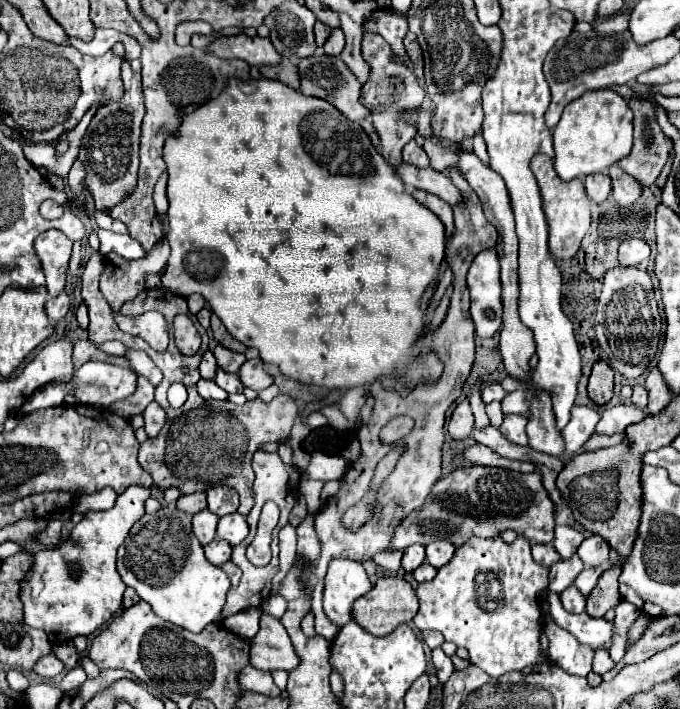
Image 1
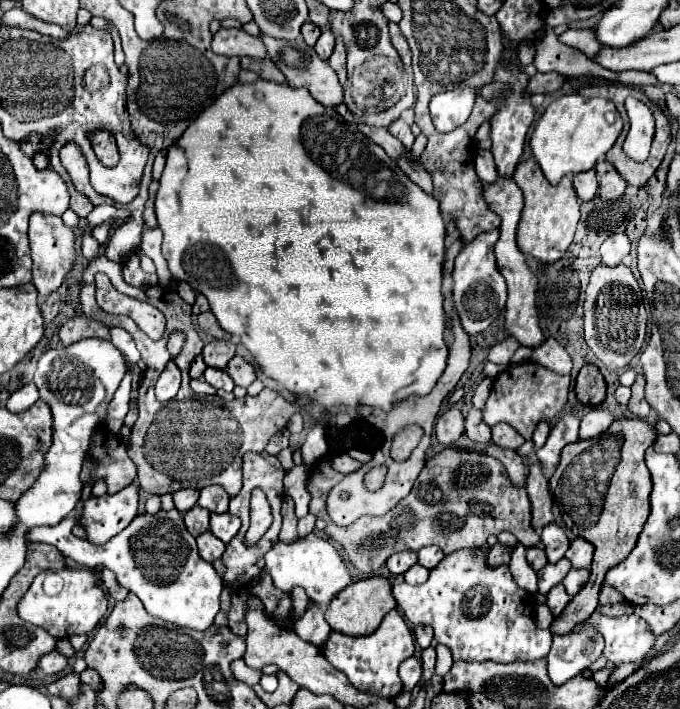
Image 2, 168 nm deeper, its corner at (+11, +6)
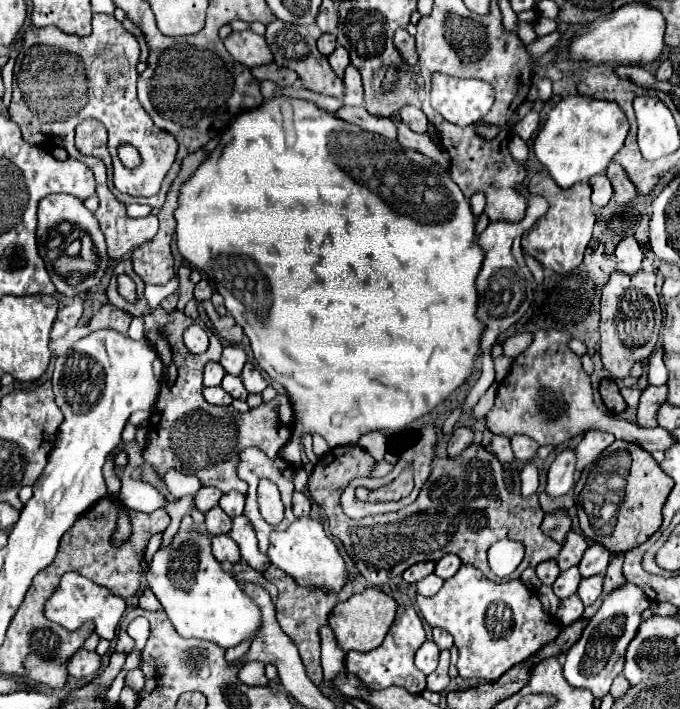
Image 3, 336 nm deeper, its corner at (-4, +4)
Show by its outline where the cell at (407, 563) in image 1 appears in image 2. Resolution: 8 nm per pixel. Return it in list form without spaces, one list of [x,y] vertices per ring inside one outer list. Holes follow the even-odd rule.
[[[401,551],[401,553],[395,553],[395,555],[391,555],[387,559],[387,569],[393,575],[403,575],[415,563],[417,563],[417,553],[413,553],[413,551]]]

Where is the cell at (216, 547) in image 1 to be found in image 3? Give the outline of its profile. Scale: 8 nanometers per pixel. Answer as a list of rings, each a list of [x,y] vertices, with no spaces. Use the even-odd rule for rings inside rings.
[[[230,535],[212,537],[212,555],[216,557],[218,563],[224,563],[224,565],[234,565],[240,561],[238,545],[232,541]]]

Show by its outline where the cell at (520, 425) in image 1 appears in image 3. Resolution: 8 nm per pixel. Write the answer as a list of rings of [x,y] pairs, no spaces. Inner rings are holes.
[[[514,435],[512,437],[512,451],[520,463],[528,463],[530,459],[534,459],[538,447],[540,445],[526,435]]]

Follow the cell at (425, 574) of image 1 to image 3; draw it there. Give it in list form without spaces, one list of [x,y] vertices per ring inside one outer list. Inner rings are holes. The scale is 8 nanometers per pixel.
[[[428,575],[428,577],[424,577],[422,581],[416,583],[416,589],[418,589],[420,595],[424,595],[424,597],[432,597],[432,595],[436,595],[436,593],[440,591],[442,583],[444,583],[444,581],[442,581],[440,577],[436,577],[436,575]]]

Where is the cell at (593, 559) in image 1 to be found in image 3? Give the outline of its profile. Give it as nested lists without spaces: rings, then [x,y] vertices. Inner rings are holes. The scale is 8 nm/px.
[[[590,545],[578,565],[580,569],[580,575],[582,577],[592,577],[592,575],[600,575],[604,573],[604,569],[608,567],[610,563],[610,551],[604,547],[604,545]]]

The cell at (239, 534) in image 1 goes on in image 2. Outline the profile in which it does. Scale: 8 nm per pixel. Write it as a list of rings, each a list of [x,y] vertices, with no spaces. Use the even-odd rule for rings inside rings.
[[[211,513],[211,533],[223,543],[229,543],[241,527],[241,519],[231,513]]]

